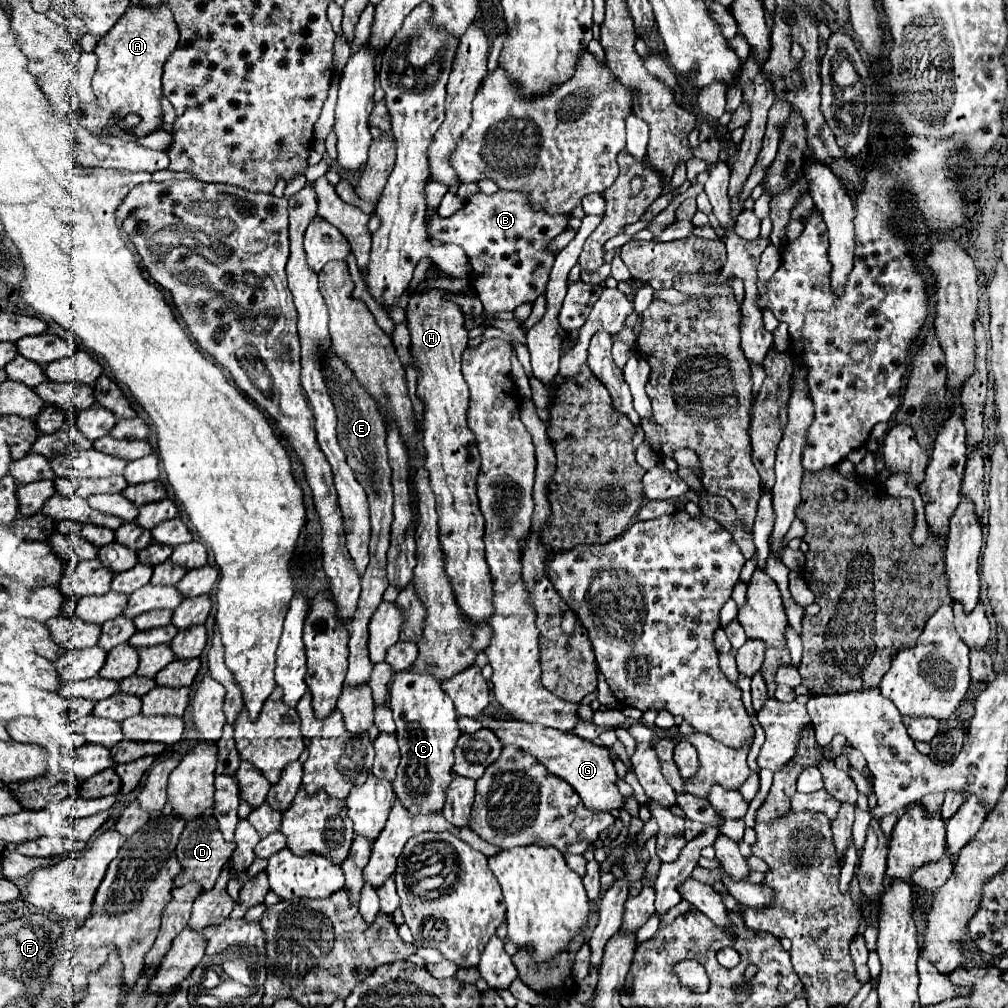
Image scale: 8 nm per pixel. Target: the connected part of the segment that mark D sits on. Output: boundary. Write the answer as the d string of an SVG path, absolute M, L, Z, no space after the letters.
M207 815L203 821L191 821L191 825L185 825L185 829L181 833L181 839L175 847L177 861L181 863L179 877L183 877L185 883L191 883L191 881L201 883L203 891L213 889L215 881L221 873L223 861L229 861L229 857L233 853L233 847L235 847L235 843L227 845L227 841L223 841L223 835L219 833L219 829L215 829L215 817Z

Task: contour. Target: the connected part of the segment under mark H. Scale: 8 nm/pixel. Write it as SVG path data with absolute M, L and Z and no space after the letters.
M425 291L419 295L413 295L409 299L407 317L409 317L409 329L411 329L411 351L415 357L415 365L423 369L423 377L419 379L419 397L425 401L425 419L421 421L423 427L423 443L427 449L425 469L429 471L429 485L435 493L437 503L437 515L439 515L439 541L445 555L445 573L449 577L455 603L459 605L463 617L467 617L471 623L487 623L487 619L495 613L493 609L493 577L489 573L489 565L485 561L485 545L483 545L483 515L479 509L477 499L477 475L481 465L481 455L477 451L477 441L471 429L467 427L467 407L469 407L469 387L461 375L461 353L467 349L467 329L465 329L465 317L457 309L457 305L451 305L451 301L443 301L445 291Z

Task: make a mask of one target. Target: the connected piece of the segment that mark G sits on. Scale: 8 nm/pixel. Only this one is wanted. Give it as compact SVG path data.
M479 715L479 721L493 729L503 745L515 745L525 753L537 757L553 775L565 779L575 793L581 797L583 805L595 813L599 811L621 811L625 805L625 797L617 789L617 773L615 765L609 759L609 751L595 743L589 743L575 733L559 733L557 729L547 729L541 725L527 725L521 721L503 721L493 717Z

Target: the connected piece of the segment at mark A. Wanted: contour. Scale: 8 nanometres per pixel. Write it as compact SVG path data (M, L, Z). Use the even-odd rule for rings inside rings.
M129 5L127 13L121 17L121 21L115 23L115 29L103 37L103 41L97 43L95 55L99 57L97 71L93 75L91 87L97 97L95 103L81 105L73 115L87 131L91 131L97 137L109 135L107 131L111 127L119 127L125 133L133 137L145 137L153 131L157 131L163 123L161 115L161 75L163 65L167 57L175 51L179 41L179 31L175 25L175 19L167 9L139 9L139 5ZM127 113L135 113L141 117L141 121L131 127L123 119Z

